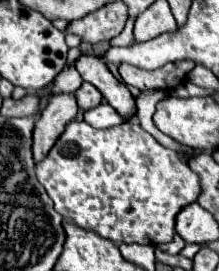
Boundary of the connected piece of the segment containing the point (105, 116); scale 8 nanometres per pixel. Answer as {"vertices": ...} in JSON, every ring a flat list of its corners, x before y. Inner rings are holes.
{"vertices":[[102,101,98,107,84,113,84,121,98,127,98,129,106,129,106,127,114,127,118,123,124,123,126,119,122,115,118,115,106,101]]}

